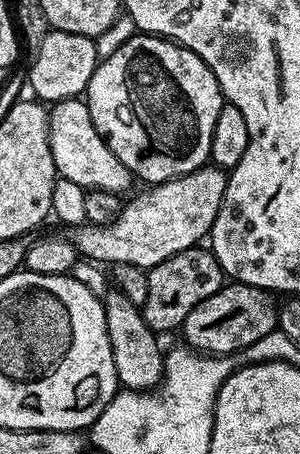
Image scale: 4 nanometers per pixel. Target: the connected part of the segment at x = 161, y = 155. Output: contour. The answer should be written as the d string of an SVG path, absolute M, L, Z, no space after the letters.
M137 33L130 37L130 41L126 41L126 45L122 45L122 49L114 49L114 53L110 53L110 57L100 59L97 62L94 73L88 82L86 102L90 109L90 117L94 121L98 133L104 138L106 145L114 153L114 157L118 157L118 161L122 161L122 165L126 165L126 169L131 171L137 180L145 179L145 184L155 185L170 181L174 177L182 177L209 162L210 141L214 137L214 121L218 121L218 113L224 108L226 100L224 94L220 92L220 86L214 77L214 73L204 64L202 57L198 57L193 51L186 49L180 43L174 43L160 35Z

